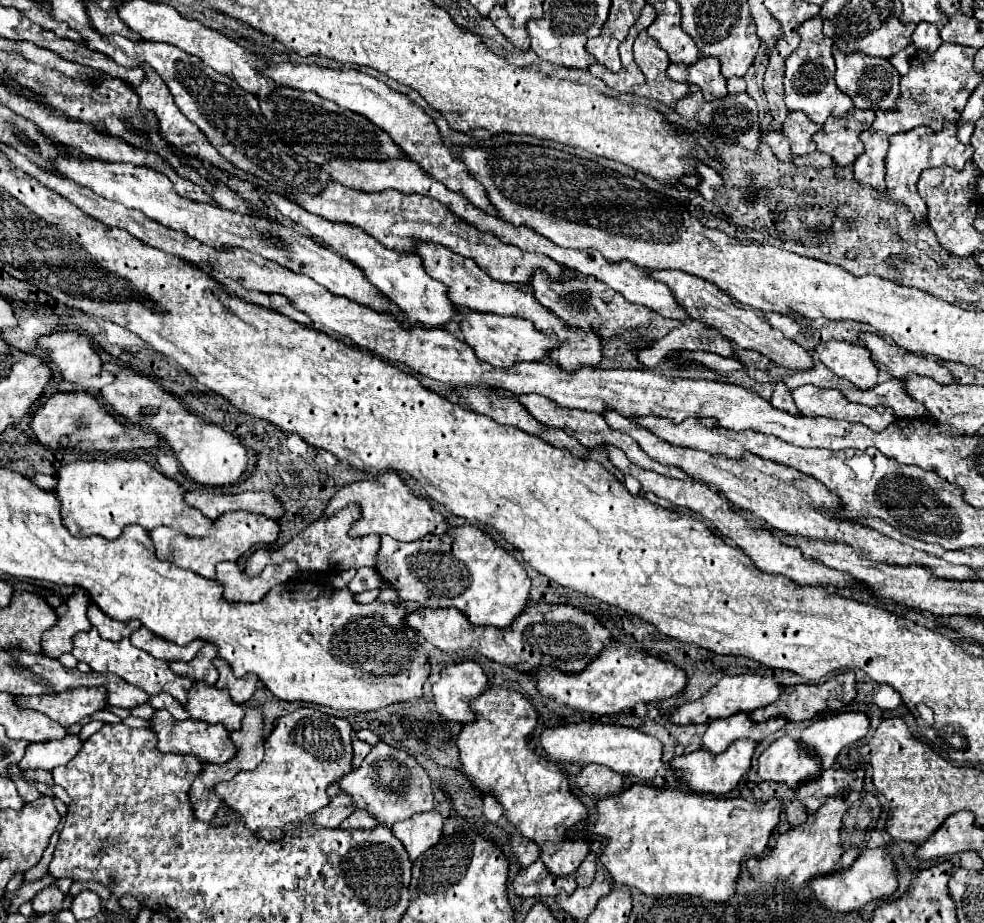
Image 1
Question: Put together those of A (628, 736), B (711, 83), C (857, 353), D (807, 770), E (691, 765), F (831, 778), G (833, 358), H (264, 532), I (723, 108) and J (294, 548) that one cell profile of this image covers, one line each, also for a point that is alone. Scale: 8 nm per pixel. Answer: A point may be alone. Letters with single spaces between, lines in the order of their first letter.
A
B
C G
D
E
F
H
I
J

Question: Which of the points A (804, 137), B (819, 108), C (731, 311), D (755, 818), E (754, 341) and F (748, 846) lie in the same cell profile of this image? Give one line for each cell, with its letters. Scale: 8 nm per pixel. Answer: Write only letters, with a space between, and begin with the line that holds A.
A
B
C E
D F

